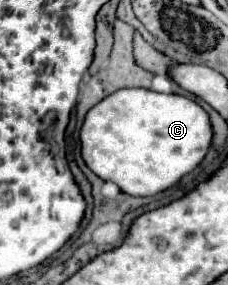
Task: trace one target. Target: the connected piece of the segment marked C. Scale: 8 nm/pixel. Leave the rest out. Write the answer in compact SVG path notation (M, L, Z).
M119 90L95 104L81 126L81 156L101 180L115 182L125 194L153 196L177 184L211 146L209 114L193 100L153 90Z

